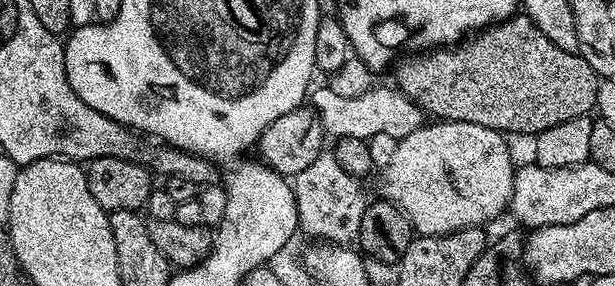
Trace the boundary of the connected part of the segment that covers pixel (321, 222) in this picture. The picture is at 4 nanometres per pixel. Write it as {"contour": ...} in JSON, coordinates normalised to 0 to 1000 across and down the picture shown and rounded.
{"contour":[[[520,531],[501,584],[483,605],[475,629],[478,696],[483,706],[486,794],[498,808],[517,804],[537,846],[564,874],[584,864],[585,769],[598,717],[585,657],[584,626],[559,601],[541,535]]]}

